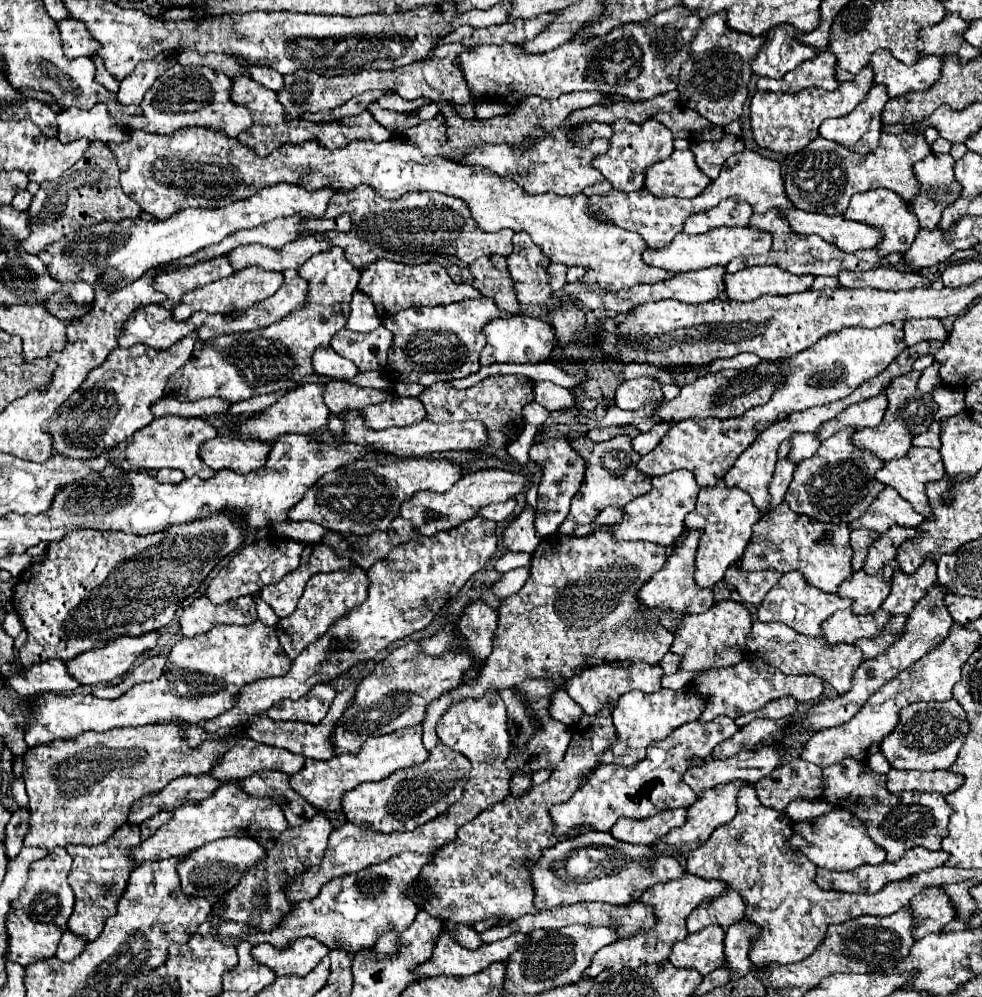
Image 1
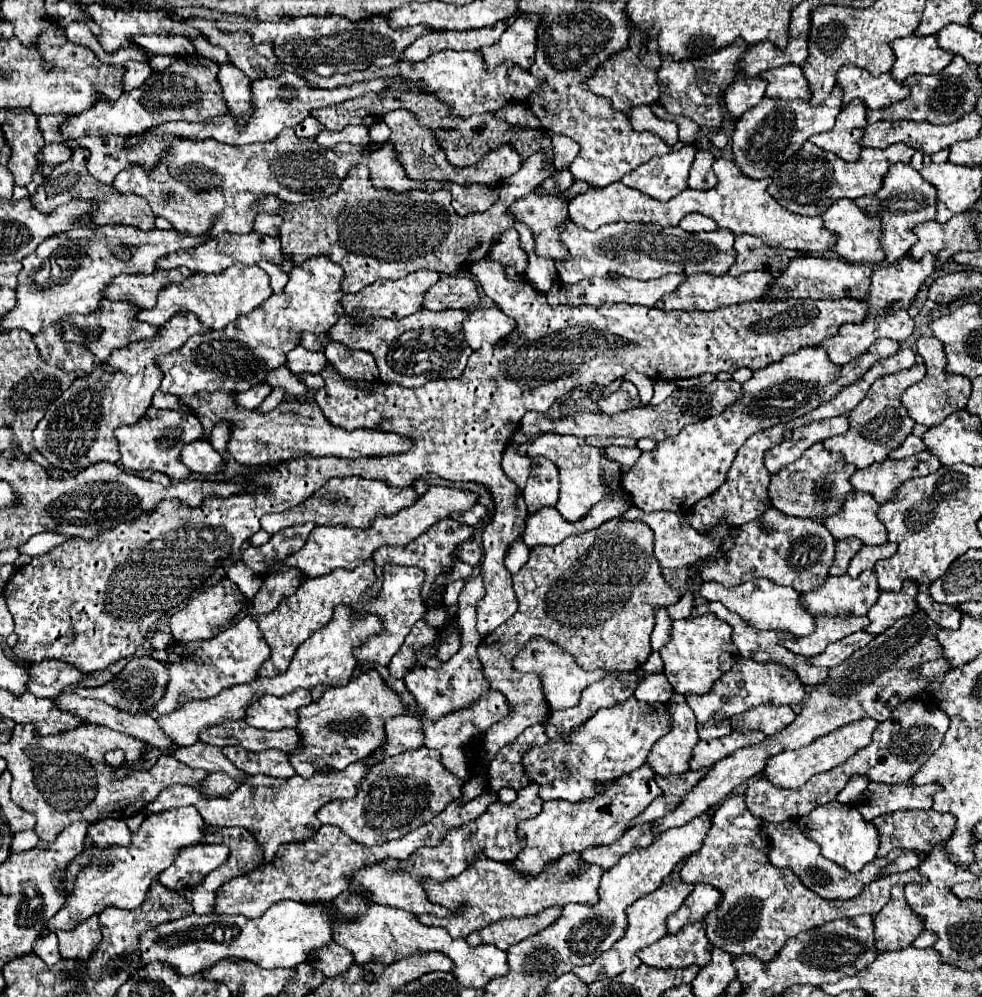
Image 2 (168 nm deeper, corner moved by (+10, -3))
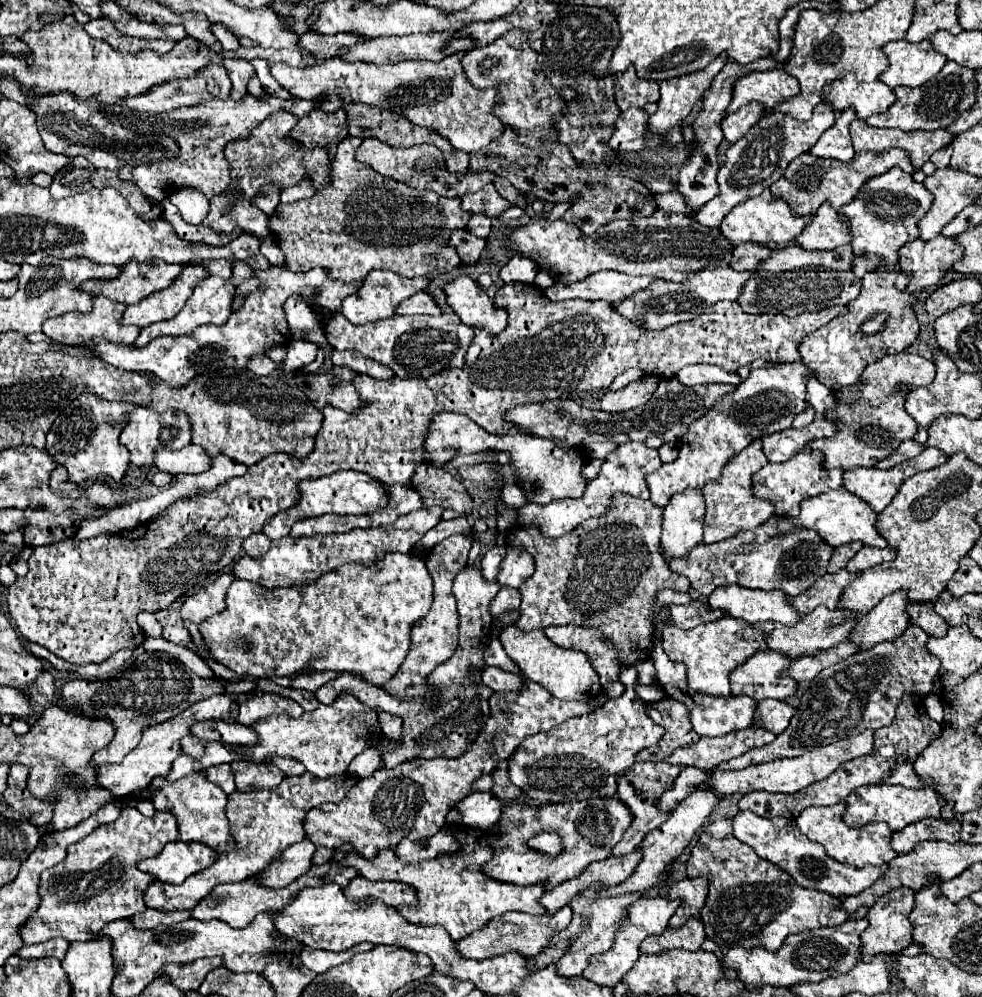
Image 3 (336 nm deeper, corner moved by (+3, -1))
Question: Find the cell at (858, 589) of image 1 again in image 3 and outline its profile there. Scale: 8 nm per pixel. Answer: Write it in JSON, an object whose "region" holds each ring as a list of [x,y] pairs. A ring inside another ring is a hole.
{"region":[[[841,569],[835,575],[825,573],[819,581],[815,581],[815,585],[811,589],[807,589],[807,593],[801,593],[799,597],[791,599],[791,605],[797,609],[799,615],[807,615],[811,613],[817,605],[825,605],[827,609],[835,609],[839,605],[839,597],[843,593],[843,589],[855,579],[857,575],[853,575],[847,569]]]}

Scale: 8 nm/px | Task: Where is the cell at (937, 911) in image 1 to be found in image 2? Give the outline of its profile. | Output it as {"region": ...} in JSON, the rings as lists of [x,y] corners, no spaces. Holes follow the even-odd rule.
{"region":[[[904,885],[892,887],[890,901],[874,917],[876,947],[880,951],[900,951],[910,947],[914,939],[924,931],[924,919],[920,919],[904,897]]]}

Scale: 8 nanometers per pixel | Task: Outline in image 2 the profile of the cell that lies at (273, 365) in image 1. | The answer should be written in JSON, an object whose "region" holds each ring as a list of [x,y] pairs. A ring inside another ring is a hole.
{"region":[[[324,255],[306,259],[304,265],[296,265],[280,295],[268,297],[258,309],[228,323],[224,329],[194,335],[180,351],[160,357],[156,361],[164,371],[160,391],[176,397],[198,391],[242,393],[254,385],[266,383],[268,371],[286,365],[286,353],[300,345],[302,333],[328,333],[330,327],[336,325],[336,319],[344,315],[344,309],[340,307],[340,299],[344,297],[340,283],[316,279],[344,279],[344,271]]]}

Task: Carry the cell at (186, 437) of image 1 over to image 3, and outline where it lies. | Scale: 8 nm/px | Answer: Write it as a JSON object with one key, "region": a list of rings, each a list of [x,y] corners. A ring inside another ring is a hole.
{"region":[[[135,407],[131,413],[125,415],[125,425],[121,431],[121,443],[129,449],[131,453],[131,463],[137,467],[149,467],[153,463],[155,449],[163,445],[163,441],[191,441],[191,427],[189,427],[189,417],[185,413],[177,411],[165,411],[157,413],[147,407]]]}

